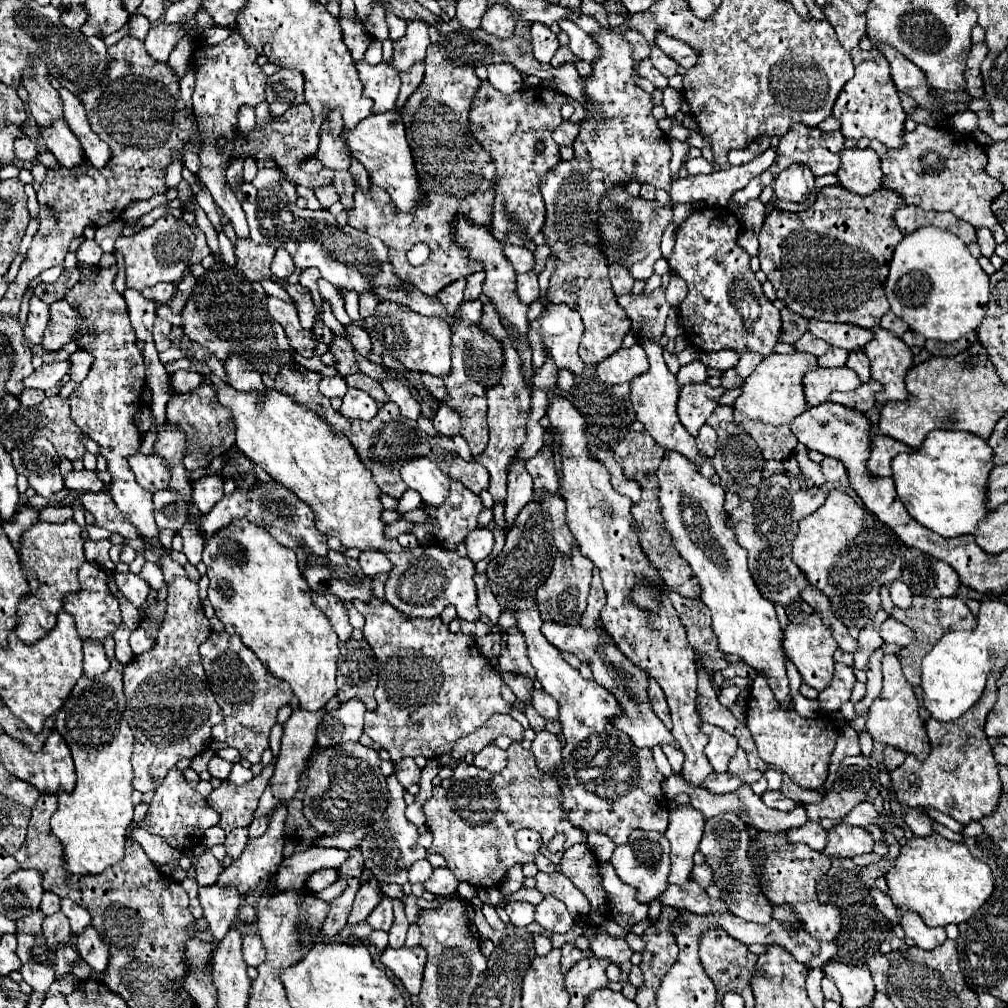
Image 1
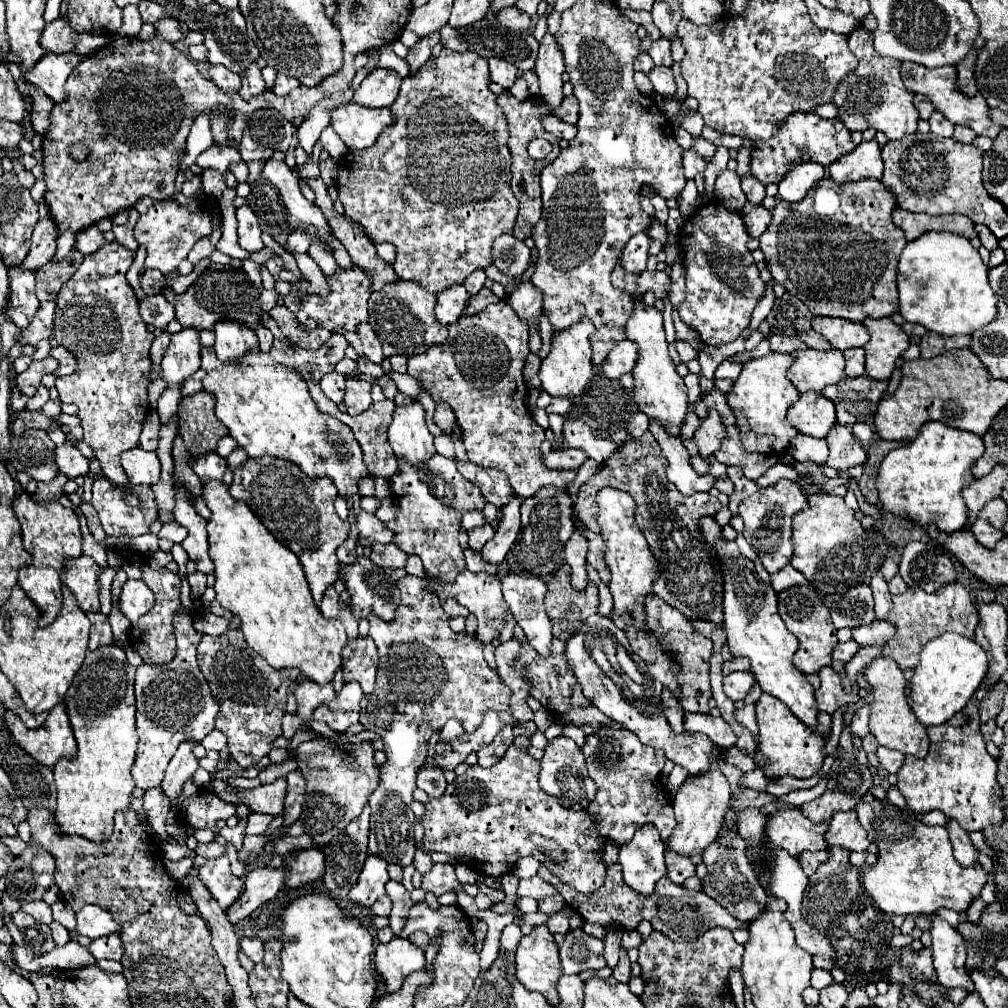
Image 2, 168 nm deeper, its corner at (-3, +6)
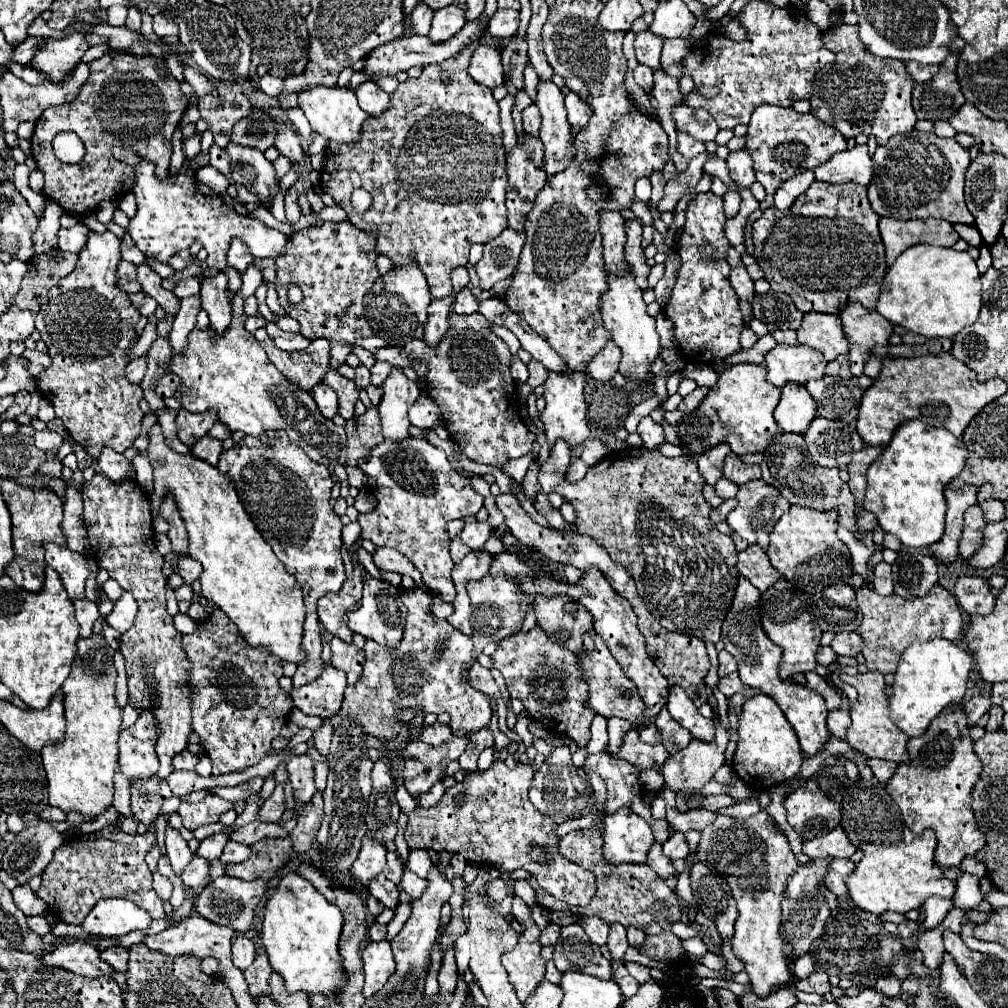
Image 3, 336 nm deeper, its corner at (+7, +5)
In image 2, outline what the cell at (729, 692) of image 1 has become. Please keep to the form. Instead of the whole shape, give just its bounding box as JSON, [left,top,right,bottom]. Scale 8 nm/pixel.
[723,672,757,702]

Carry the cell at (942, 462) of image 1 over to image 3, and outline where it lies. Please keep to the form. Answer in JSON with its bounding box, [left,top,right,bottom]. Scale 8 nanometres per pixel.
[863,421,967,547]

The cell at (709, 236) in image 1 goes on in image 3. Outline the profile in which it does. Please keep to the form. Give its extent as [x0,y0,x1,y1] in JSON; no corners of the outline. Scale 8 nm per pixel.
[663,191,745,363]

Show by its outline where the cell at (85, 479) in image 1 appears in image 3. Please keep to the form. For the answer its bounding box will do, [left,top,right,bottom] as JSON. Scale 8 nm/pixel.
[33,431,63,451]

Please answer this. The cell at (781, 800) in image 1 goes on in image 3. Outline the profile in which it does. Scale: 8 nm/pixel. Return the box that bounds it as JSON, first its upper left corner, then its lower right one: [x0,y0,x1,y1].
[703,795,735,811]

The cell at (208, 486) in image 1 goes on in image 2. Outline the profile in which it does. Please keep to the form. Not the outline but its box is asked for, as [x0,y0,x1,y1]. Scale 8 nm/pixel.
[193,452,227,482]

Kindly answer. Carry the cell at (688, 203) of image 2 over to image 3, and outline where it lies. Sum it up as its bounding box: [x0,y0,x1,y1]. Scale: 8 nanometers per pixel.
[651,69,689,173]

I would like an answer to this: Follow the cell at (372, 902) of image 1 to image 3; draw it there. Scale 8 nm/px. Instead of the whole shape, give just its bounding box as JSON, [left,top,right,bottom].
[351,835,387,889]

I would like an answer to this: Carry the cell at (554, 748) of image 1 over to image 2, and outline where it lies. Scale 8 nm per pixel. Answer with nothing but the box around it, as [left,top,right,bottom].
[539,736,597,810]

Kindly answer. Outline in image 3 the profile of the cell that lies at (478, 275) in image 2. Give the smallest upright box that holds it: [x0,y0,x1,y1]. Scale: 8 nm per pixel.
[451,267,469,293]

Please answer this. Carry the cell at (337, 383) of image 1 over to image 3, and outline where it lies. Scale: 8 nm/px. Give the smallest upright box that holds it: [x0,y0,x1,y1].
[309,383,337,419]

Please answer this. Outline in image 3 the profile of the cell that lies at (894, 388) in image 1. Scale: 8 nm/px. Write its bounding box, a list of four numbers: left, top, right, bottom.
[839,303,893,377]

